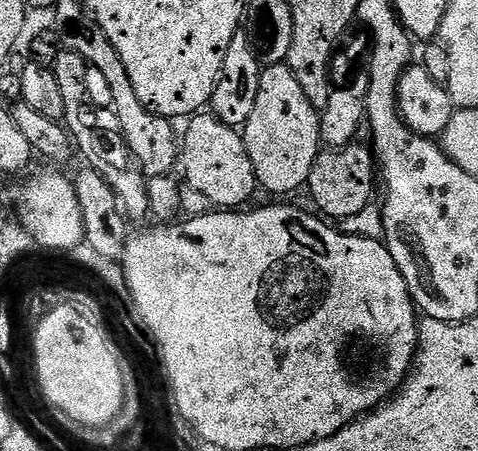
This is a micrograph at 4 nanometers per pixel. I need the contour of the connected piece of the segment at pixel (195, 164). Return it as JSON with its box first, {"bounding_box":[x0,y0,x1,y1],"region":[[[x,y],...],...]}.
{"bounding_box":[180,111,259,211],"region":[[[199,111],[193,114],[185,125],[186,134],[183,132],[180,137],[180,169],[186,172],[185,184],[189,188],[200,191],[200,195],[210,200],[211,206],[221,207],[226,211],[234,211],[245,206],[242,204],[253,195],[254,189],[259,188],[259,184],[256,171],[252,167],[252,159],[248,159],[243,134],[233,125],[220,123],[220,119],[216,119],[209,111]]]}

